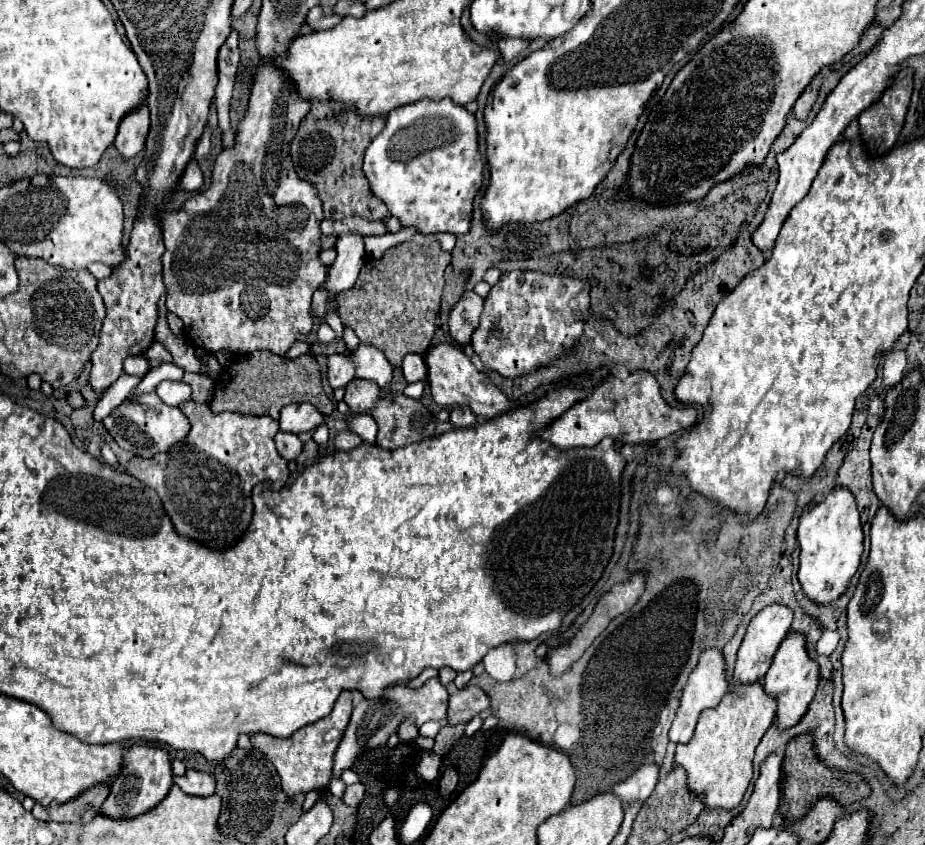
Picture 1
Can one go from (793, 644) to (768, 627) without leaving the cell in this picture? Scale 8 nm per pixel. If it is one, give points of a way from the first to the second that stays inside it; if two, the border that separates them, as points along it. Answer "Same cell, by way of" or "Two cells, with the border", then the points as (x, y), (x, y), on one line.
Two cells, with the border (761, 682), (763, 682), (768, 669), (770, 669), (780, 643), (791, 632)

